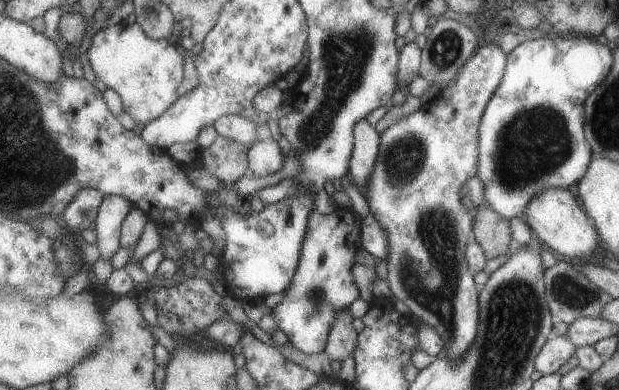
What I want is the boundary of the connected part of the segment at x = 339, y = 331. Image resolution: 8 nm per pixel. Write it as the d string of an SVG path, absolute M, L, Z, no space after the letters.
M348 310L337 311L337 317L330 327L324 350L330 361L341 362L347 356L353 356L357 347L357 333L350 324L351 320L352 316Z

